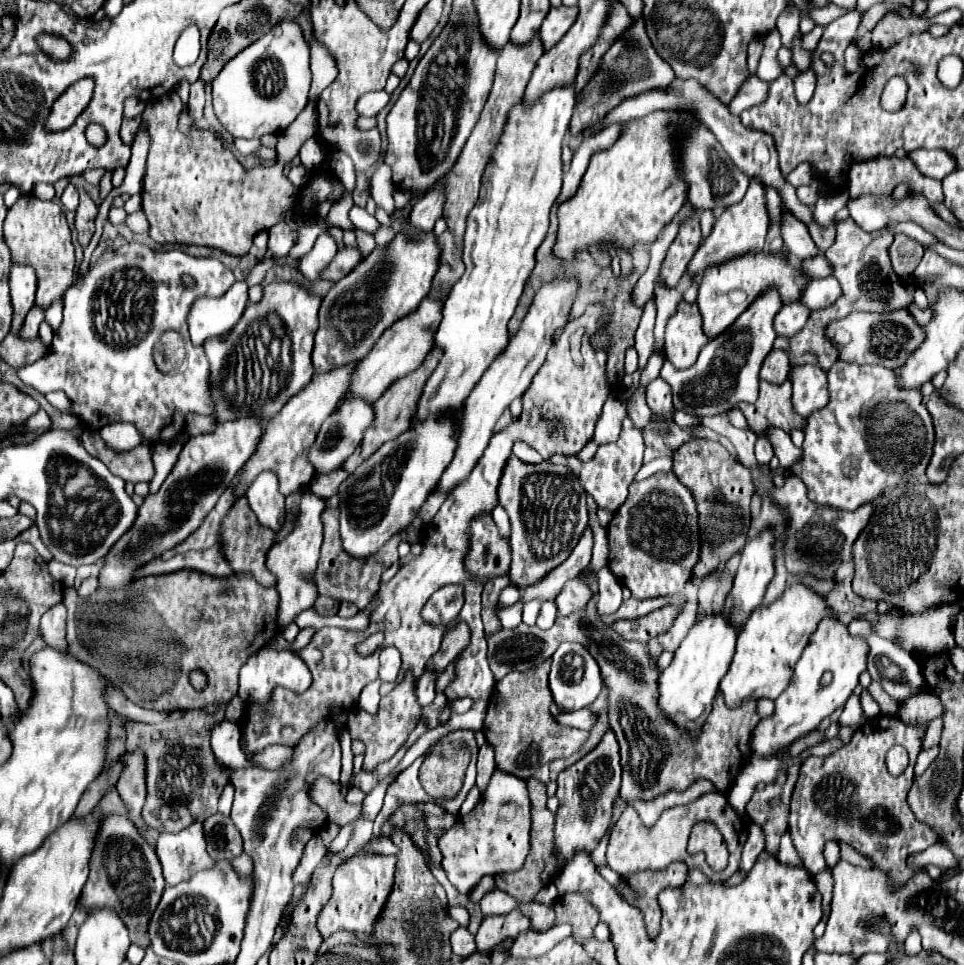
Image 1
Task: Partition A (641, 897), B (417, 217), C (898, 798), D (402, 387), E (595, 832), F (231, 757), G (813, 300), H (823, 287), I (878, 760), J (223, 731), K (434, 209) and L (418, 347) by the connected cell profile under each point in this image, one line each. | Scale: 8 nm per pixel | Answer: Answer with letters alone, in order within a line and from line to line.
A
B K
C I
D
E
F J
G H
L

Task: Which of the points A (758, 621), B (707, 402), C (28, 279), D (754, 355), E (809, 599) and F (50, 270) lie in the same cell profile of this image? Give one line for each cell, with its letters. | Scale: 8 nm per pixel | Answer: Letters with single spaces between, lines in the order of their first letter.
A E
B D
C
F

